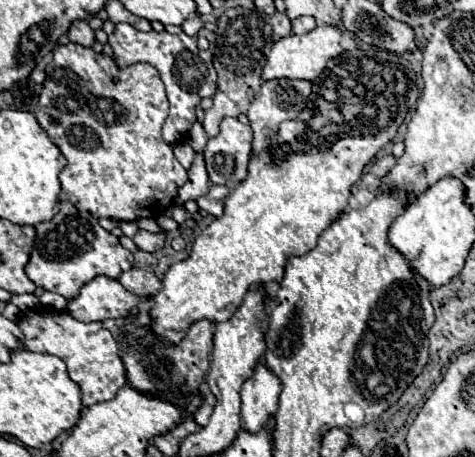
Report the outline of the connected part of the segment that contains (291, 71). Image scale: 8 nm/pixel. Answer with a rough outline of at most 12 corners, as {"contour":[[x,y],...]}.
{"contour":[[339,26],[273,44],[263,80],[313,82],[343,52]]}

